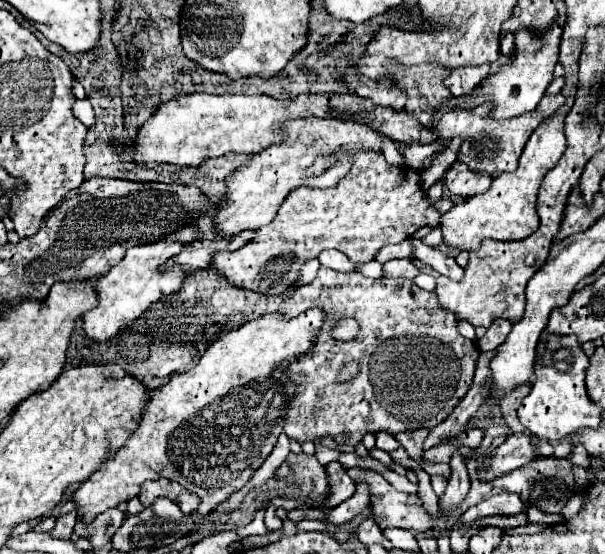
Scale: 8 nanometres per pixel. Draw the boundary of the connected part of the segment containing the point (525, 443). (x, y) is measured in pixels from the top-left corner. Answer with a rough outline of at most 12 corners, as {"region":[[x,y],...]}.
{"region":[[528,431],[514,433],[478,475],[490,481],[538,457]]}

